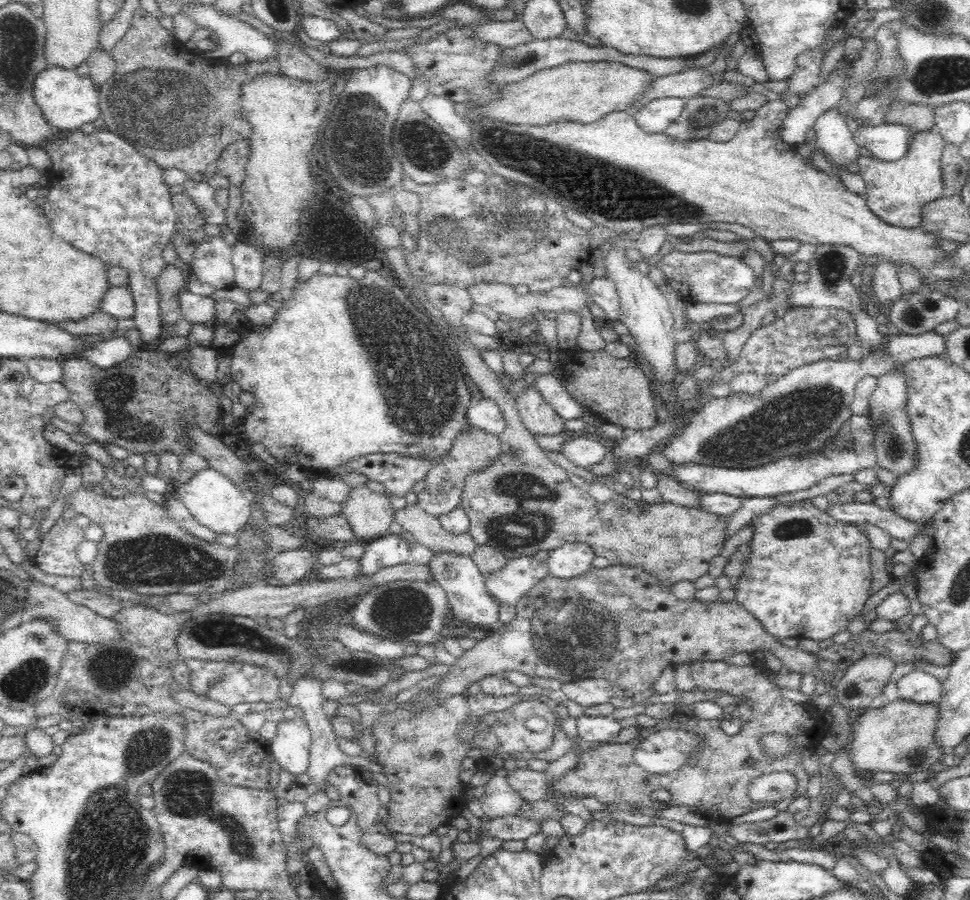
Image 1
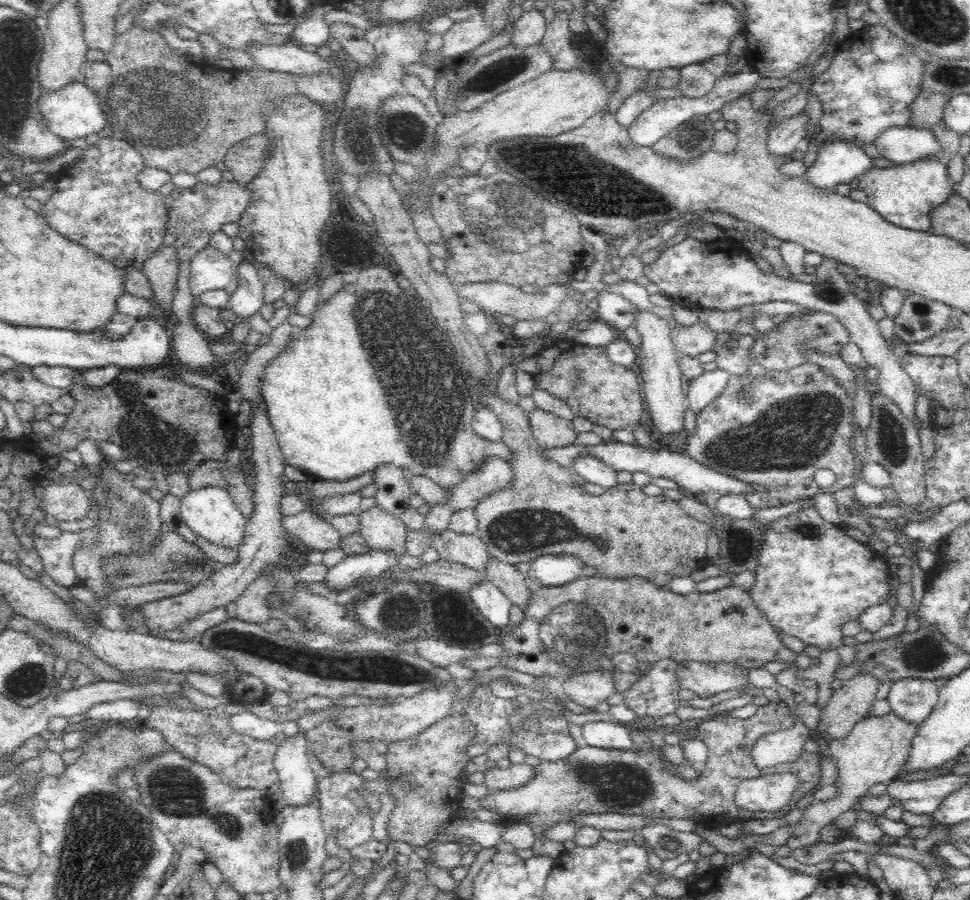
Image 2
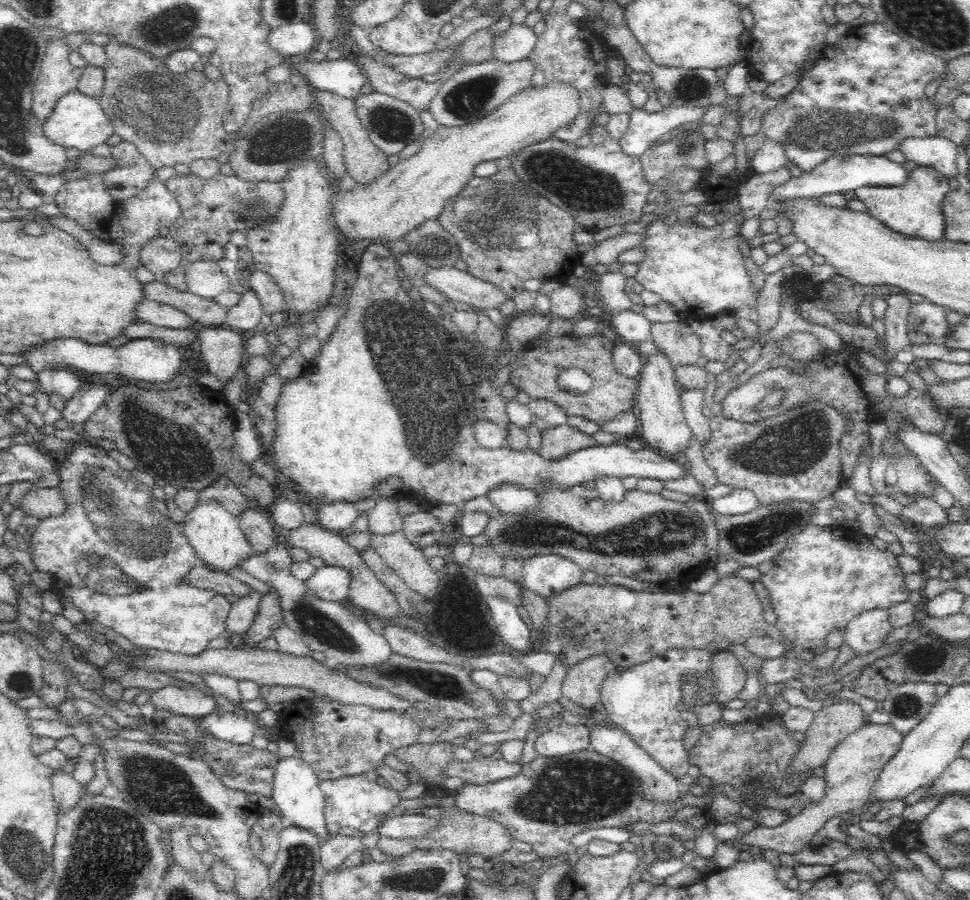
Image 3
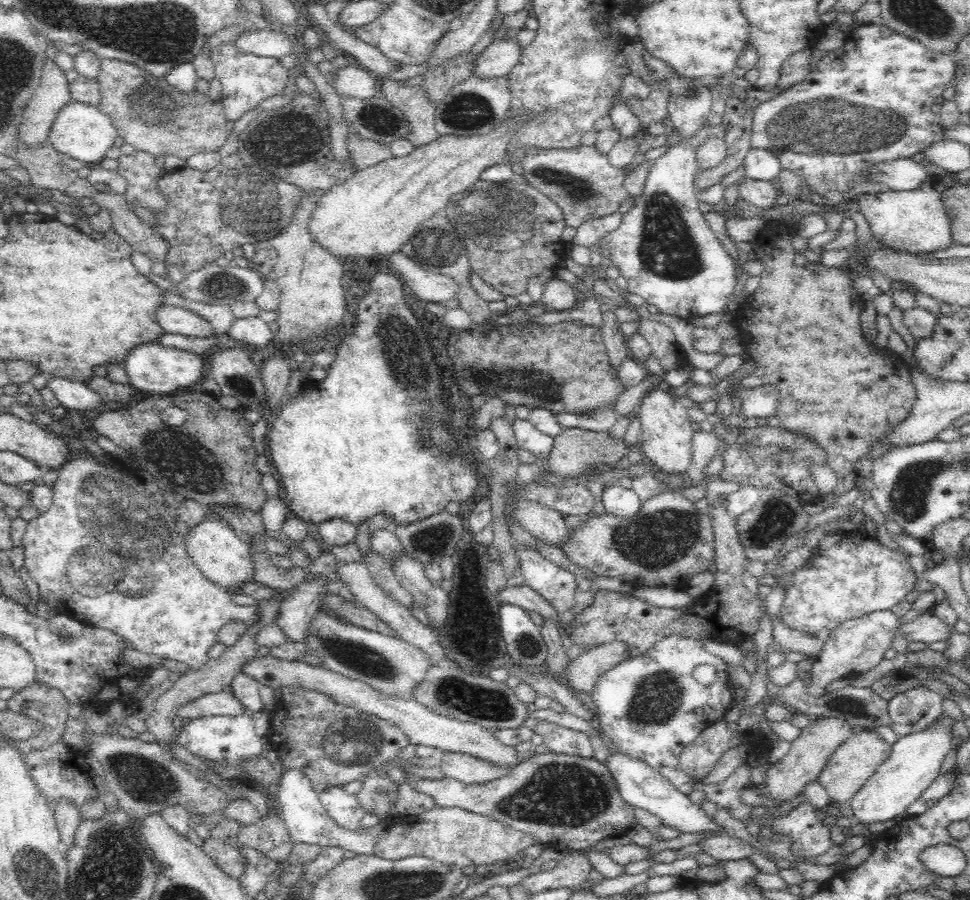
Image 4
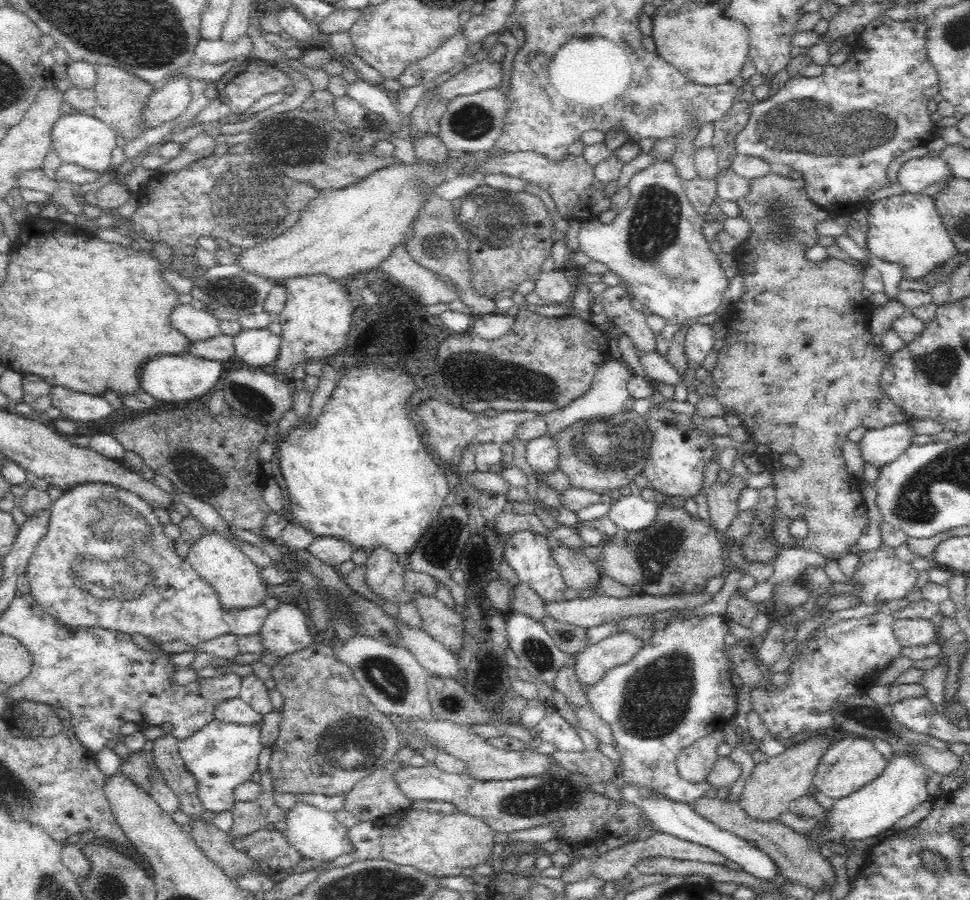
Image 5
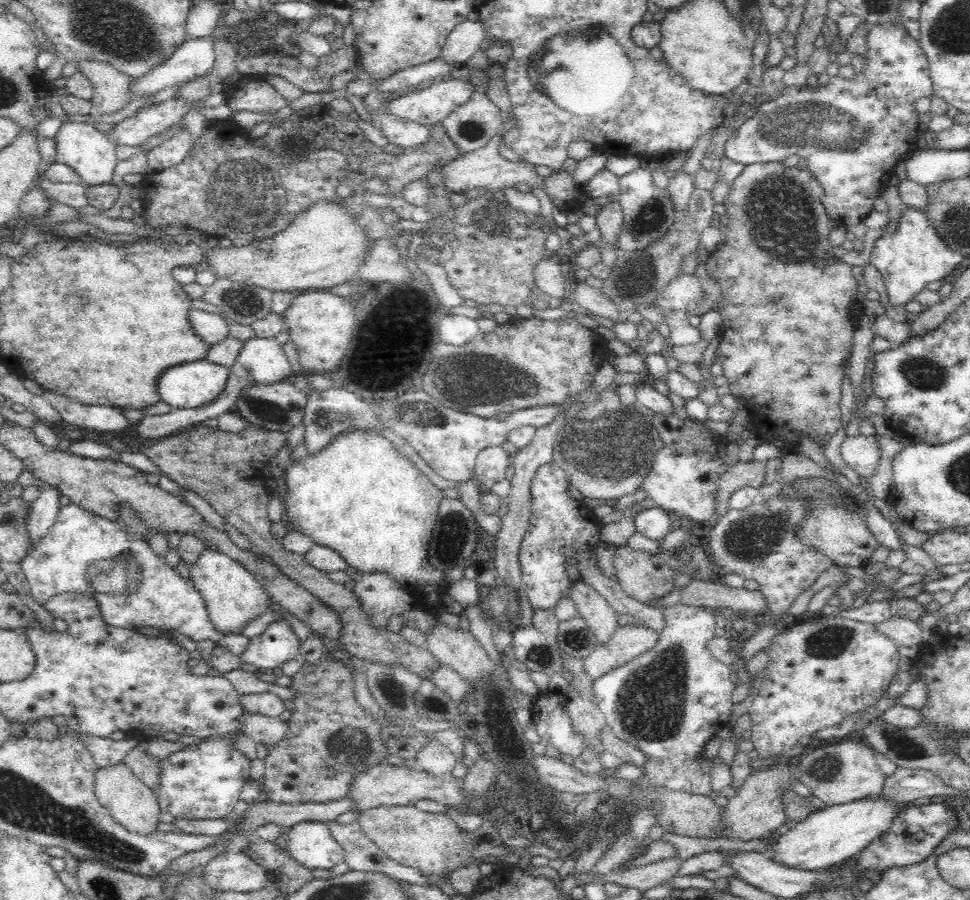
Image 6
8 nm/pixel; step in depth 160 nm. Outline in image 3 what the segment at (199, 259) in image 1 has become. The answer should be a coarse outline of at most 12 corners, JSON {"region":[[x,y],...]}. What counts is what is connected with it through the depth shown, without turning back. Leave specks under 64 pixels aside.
{"region":[[218,261],[185,272],[187,290],[210,299],[230,289]]}

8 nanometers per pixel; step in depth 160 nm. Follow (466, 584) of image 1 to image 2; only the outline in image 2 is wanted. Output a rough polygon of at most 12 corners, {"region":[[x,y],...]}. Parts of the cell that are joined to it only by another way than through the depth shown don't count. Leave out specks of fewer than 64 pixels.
{"region":[[484,578],[466,592],[483,618],[506,629],[512,605]]}

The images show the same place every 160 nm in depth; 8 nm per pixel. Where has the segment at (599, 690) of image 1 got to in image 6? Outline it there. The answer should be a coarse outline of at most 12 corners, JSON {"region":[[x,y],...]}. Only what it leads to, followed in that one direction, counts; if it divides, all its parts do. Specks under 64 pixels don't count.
{"region":[[618,626],[584,659],[594,682],[656,645],[659,632]]}

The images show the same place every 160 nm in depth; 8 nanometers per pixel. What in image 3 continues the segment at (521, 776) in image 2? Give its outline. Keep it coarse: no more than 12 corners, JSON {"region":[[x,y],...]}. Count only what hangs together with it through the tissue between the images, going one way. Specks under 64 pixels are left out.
{"region":[[454,759],[445,770],[467,783],[485,785],[522,772],[520,763]]}

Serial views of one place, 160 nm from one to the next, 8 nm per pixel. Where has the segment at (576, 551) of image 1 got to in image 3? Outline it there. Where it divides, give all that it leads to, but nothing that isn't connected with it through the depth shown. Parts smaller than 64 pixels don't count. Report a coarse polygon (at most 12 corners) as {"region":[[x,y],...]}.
{"region":[[557,554],[531,556],[528,590],[546,600],[583,581],[583,570]]}

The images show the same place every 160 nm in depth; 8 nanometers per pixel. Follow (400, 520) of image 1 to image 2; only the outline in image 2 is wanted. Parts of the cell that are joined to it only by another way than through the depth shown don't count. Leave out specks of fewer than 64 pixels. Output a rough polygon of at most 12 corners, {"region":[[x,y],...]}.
{"region":[[422,528],[439,558],[484,571],[492,557],[478,534]]}

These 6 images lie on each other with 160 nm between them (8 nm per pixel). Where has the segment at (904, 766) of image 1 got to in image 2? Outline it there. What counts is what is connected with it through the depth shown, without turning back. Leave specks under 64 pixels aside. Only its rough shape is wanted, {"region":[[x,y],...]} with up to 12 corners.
{"region":[[868,715],[832,739],[837,797],[812,802],[787,840],[817,843],[822,827],[876,782],[894,780],[920,727]]}

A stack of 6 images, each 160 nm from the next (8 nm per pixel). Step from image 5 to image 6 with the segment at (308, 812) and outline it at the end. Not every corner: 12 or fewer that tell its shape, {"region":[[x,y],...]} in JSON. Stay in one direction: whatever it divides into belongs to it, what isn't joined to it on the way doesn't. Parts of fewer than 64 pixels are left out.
{"region":[[327,821],[285,829],[290,856],[312,870],[332,869],[344,849]]}

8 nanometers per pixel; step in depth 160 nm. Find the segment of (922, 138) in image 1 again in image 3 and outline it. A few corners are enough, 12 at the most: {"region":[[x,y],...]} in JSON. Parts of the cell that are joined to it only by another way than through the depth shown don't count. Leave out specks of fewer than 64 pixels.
{"region":[[918,165],[901,186],[860,186],[874,218],[941,240],[950,178]]}

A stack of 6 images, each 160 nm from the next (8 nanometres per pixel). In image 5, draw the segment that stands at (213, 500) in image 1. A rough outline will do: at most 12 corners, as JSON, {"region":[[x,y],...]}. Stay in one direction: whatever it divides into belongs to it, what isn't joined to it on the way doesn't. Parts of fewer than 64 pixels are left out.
{"region":[[204,530],[187,561],[226,611],[267,597],[258,567],[228,539]]}

